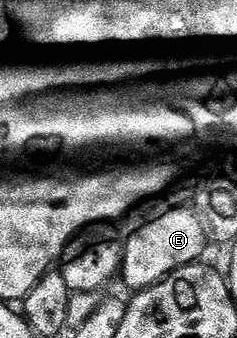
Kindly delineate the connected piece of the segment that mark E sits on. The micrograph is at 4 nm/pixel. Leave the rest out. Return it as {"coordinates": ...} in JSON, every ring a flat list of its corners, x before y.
{"coordinates":[[192,208,165,213,123,241,120,280,125,280,126,287,133,295,151,290,161,281,167,281,188,270,185,269,188,265,195,264,205,253,205,241,207,242,205,225]]}

